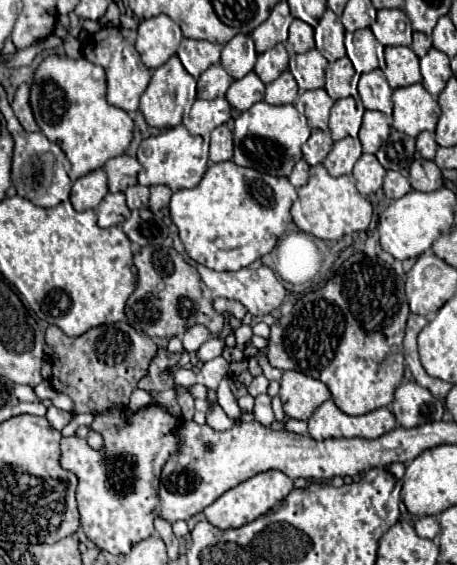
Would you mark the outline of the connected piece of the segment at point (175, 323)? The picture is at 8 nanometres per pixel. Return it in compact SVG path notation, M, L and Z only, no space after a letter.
M140 247L134 253L138 269L138 287L126 301L128 323L148 337L182 337L192 325L204 325L214 335L222 331L222 315L214 311L212 301L202 297L202 281L198 271L190 267L176 249L168 247Z

